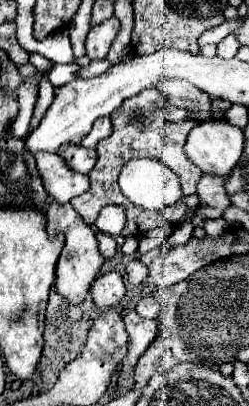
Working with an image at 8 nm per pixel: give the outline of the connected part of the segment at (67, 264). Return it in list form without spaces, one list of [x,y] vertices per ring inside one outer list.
[[[51,201],[47,205],[47,227],[49,227],[49,233],[55,235],[55,233],[63,233],[65,235],[65,247],[59,255],[59,261],[57,261],[57,279],[55,279],[55,289],[57,293],[65,299],[67,305],[79,305],[85,301],[87,293],[89,293],[89,287],[91,283],[95,281],[101,265],[105,263],[103,255],[99,253],[97,249],[97,237],[95,237],[95,231],[93,227],[89,227],[81,217],[79,213],[69,205],[59,205],[55,201]]]

